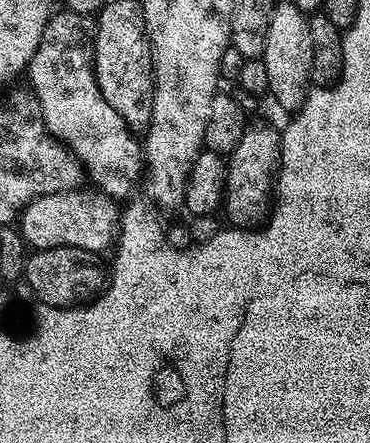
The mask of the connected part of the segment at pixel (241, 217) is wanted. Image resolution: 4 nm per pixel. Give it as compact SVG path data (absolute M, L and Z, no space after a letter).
M252 121L243 129L243 135L237 145L232 148L226 159L227 183L223 189L222 213L227 213L228 223L239 228L251 228L262 223L269 213L269 207L273 202L273 179L281 165L281 151L279 139L281 137L278 129L274 130L267 122Z

